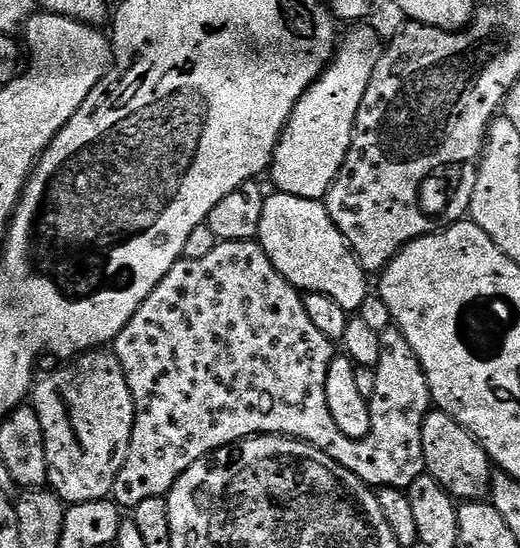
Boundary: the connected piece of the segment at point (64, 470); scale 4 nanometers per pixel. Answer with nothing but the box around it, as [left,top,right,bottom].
[32,350,134,506]

